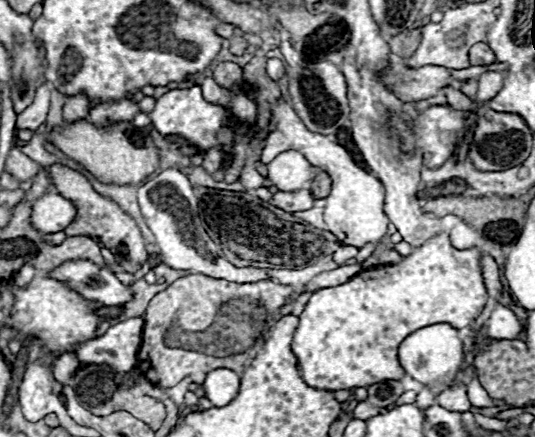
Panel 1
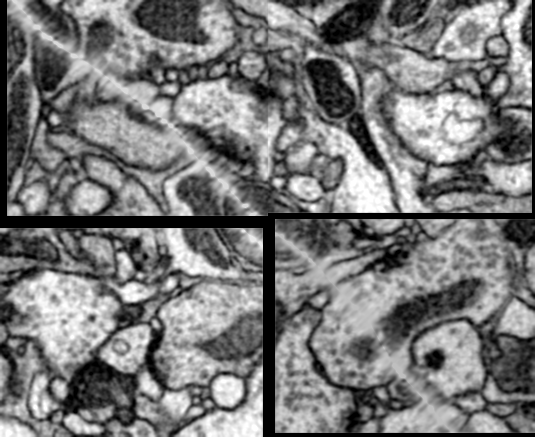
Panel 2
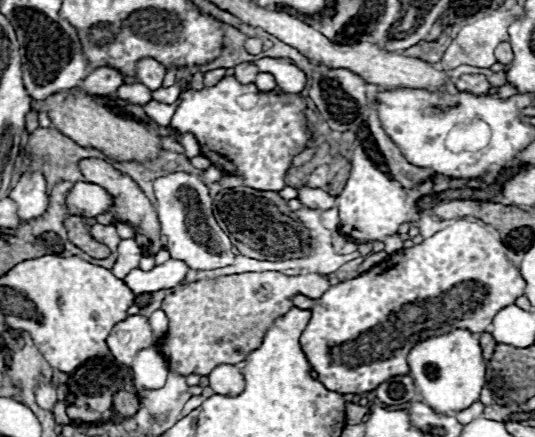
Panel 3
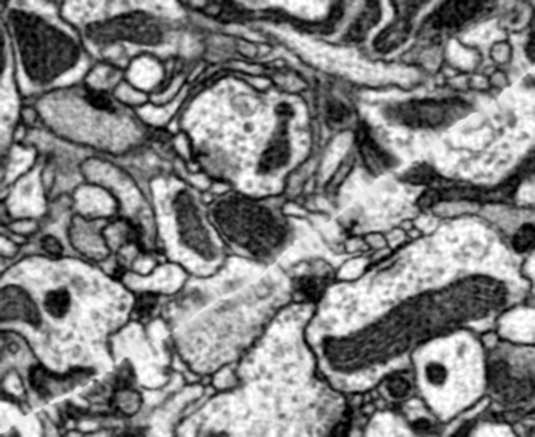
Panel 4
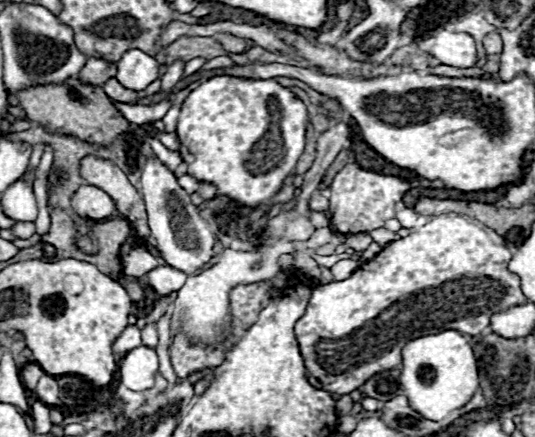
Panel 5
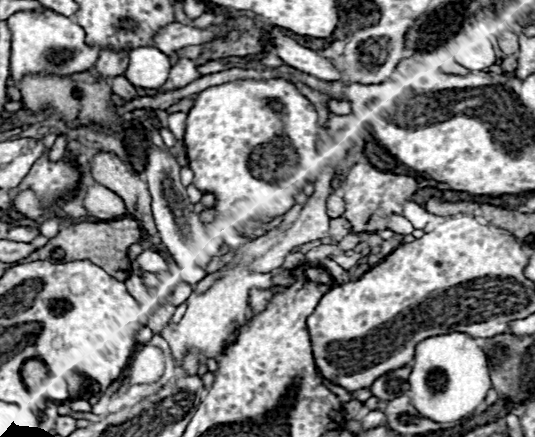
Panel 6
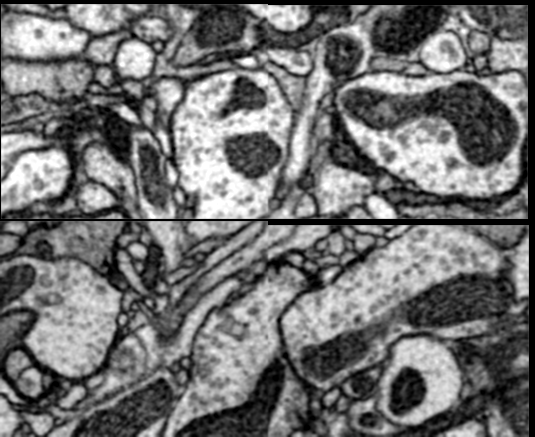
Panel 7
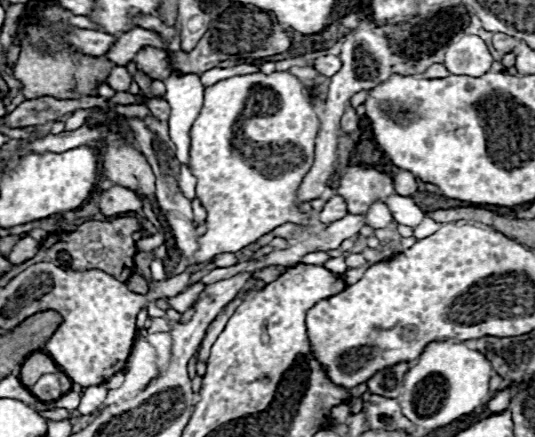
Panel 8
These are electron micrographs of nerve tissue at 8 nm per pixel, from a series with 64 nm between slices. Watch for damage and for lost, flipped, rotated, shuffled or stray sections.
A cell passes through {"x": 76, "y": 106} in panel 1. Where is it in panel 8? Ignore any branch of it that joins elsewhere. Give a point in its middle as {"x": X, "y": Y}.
{"x": 121, "y": 53}

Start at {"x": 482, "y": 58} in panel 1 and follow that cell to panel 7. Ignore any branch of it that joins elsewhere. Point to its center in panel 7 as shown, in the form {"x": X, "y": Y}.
{"x": 480, "y": 44}

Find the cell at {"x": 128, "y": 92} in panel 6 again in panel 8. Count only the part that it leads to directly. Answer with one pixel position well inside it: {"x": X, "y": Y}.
{"x": 120, "y": 80}

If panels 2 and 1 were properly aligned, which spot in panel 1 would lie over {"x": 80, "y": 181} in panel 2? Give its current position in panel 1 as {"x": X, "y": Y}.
{"x": 54, "y": 194}

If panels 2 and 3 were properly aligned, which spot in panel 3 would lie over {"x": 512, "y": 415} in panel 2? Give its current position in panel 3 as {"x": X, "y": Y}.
{"x": 508, "y": 422}

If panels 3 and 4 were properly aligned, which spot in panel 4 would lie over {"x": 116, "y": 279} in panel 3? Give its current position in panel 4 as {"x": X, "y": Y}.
{"x": 113, "y": 281}

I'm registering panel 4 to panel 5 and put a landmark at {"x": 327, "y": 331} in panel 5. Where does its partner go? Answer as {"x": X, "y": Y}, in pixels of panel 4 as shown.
{"x": 338, "y": 331}

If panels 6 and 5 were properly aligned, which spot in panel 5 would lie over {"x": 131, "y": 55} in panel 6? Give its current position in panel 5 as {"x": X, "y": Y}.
{"x": 121, "y": 54}

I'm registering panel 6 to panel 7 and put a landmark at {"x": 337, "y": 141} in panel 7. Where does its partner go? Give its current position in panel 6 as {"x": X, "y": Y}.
{"x": 366, "y": 141}

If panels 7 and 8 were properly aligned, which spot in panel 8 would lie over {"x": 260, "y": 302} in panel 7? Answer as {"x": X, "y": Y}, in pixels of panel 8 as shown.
{"x": 279, "y": 307}

